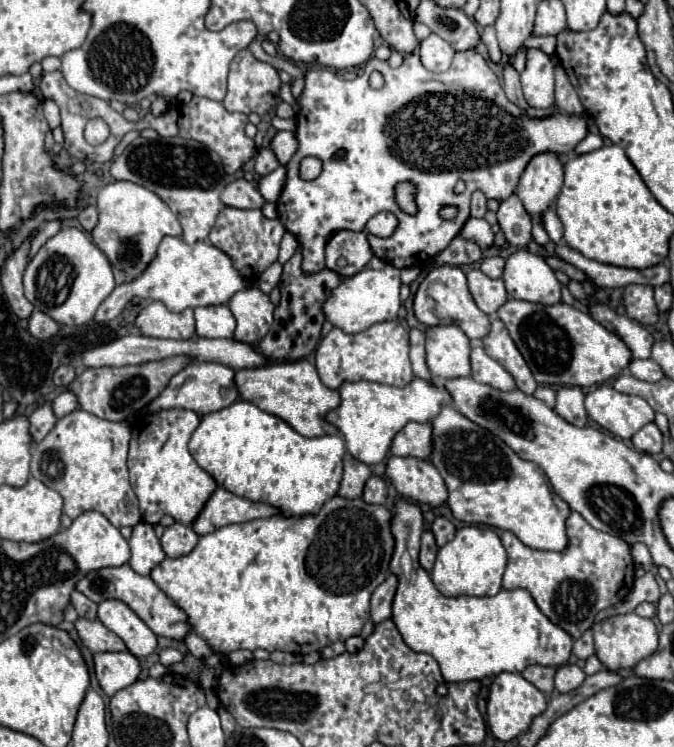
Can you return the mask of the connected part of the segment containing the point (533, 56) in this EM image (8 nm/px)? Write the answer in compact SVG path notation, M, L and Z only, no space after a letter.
M527 49L527 63L521 73L521 85L529 107L547 109L555 103L553 71L555 67L547 53L543 53L541 49Z

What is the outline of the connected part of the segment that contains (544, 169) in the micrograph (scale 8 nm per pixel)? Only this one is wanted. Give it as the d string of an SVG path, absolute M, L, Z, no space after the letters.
M555 153L535 155L521 175L517 197L523 201L527 213L533 219L533 241L539 245L549 243L547 231L543 229L543 211L547 211L563 185L563 165Z

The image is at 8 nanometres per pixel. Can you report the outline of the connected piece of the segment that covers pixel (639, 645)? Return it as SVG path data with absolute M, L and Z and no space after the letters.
M637 613L607 617L605 621L593 625L593 637L595 637L595 655L599 657L603 667L609 669L609 671L635 667L641 659L655 653L655 647L657 647L657 627L655 627L655 623L651 619L639 617Z

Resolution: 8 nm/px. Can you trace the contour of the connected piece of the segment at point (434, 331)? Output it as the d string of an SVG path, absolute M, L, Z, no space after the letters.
M437 325L427 329L427 365L443 379L471 375L469 337L457 325Z

